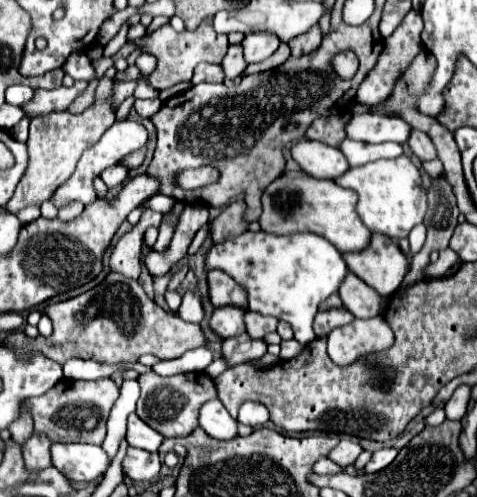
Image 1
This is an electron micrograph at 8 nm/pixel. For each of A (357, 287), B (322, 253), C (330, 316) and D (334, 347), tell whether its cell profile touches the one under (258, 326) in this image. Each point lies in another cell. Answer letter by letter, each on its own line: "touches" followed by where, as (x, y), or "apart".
A: apart
B: touches (263, 314)
C: apart
D: apart

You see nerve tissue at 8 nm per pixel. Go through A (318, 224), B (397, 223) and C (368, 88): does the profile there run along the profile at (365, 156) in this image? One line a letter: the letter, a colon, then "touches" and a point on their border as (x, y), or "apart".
A: apart
B: touches (375, 160)
C: apart

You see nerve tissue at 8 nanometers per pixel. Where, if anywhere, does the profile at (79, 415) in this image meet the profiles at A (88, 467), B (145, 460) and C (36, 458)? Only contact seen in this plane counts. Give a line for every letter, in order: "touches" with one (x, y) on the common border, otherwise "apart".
A: touches (77, 442)
B: apart
C: touches (44, 436)

